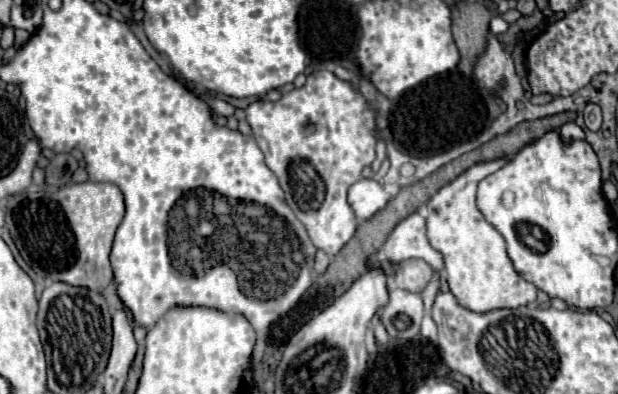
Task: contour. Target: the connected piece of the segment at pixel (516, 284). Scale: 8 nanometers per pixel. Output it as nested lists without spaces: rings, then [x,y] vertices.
[[[508,158],[480,162],[440,188],[428,202],[428,240],[444,256],[444,274],[448,278],[452,294],[464,308],[470,308],[474,312],[518,308],[534,302],[538,294],[534,284],[522,280],[518,272],[514,272],[514,264],[506,252],[506,240],[502,240],[502,234],[476,208],[478,182],[488,174],[498,172],[498,168],[506,166],[508,162]]]

